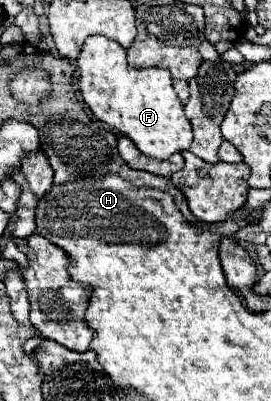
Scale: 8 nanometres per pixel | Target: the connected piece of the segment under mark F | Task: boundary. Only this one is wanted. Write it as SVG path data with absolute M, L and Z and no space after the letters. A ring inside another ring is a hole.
M98 35L84 41L76 65L80 69L78 89L90 111L100 121L130 137L144 155L168 159L174 153L190 149L192 127L172 87L168 69L134 69L126 63L126 49L120 43Z

